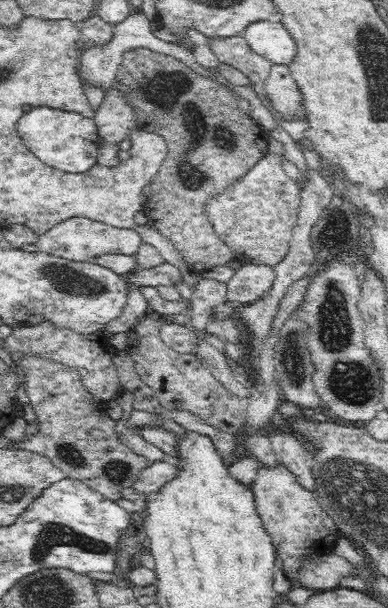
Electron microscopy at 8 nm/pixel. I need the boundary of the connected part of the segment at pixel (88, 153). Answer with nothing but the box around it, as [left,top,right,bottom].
[16,106,97,173]

